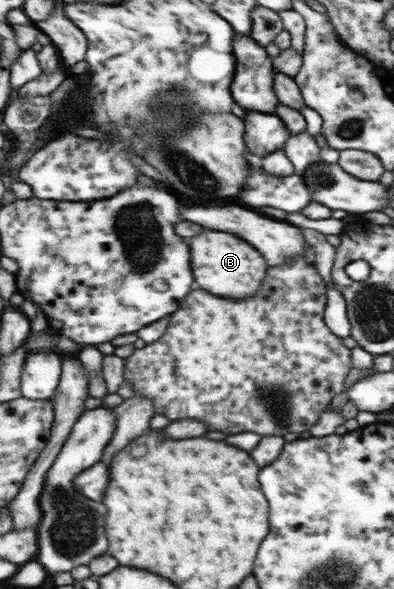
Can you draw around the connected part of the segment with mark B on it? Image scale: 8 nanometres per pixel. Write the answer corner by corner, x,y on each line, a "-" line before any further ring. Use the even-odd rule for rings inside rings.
209,229
203,231
201,235
191,237
189,241
191,241
191,253
195,265
195,279
201,285
201,289
207,289
219,297
243,299
243,297
251,297
261,287
270,266
267,258
247,241
231,233
219,233

